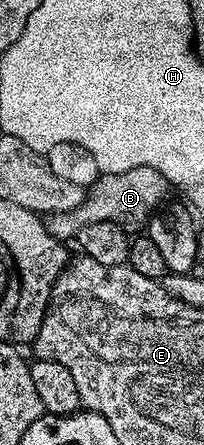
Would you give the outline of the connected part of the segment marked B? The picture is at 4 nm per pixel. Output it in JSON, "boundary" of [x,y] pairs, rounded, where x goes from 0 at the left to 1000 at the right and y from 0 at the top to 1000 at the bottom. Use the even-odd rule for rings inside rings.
{"boundary":[[[681,375],[618,380],[618,389],[495,391],[426,431],[402,461],[382,461],[382,470],[343,470],[343,479],[265,479],[245,485],[225,501],[235,521],[270,537],[353,542],[422,506],[461,506],[480,497],[539,497],[632,524],[681,521],[721,512],[730,494],[804,456],[794,452],[819,443],[824,429],[833,431],[833,413],[814,398],[794,398],[794,389],[775,389],[775,380]]]}

